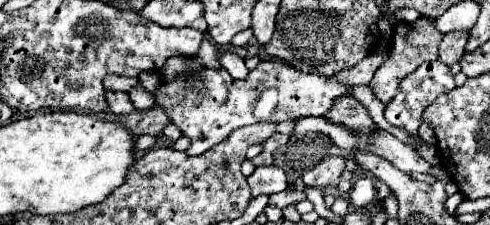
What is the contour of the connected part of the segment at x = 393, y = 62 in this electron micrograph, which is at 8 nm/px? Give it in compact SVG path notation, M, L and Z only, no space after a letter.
M420 17L416 23L398 23L394 27L392 47L388 51L388 59L378 67L378 71L374 73L374 79L370 81L372 93L380 101L388 103L396 95L398 83L408 73L412 73L416 67L420 67L426 61L436 61L438 59L438 45L440 45L442 37L444 37L444 33L438 33L438 29L434 29L434 19L430 19L430 17Z

